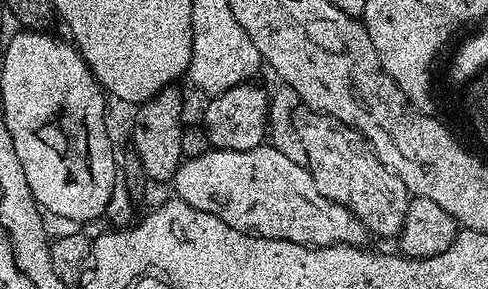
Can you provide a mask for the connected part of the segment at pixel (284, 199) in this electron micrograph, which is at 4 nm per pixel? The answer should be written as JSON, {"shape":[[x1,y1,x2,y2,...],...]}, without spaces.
{"shape":[[261,144,248,150,217,150,210,148,202,156,181,161,172,181,173,193,184,203,202,212,218,216,236,231,259,238,285,239,303,246,349,245,363,247,370,235,366,227,351,212,336,201,322,196,307,167,287,159,271,144]]}

